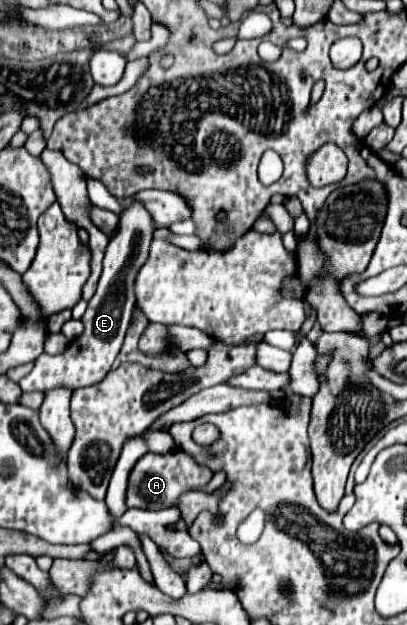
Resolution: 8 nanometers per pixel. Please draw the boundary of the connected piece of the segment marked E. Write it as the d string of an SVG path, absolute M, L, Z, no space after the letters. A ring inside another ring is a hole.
M136 202L130 208L124 208L124 214L120 218L120 230L108 244L104 260L102 260L102 276L98 280L98 290L90 298L88 308L82 316L84 334L78 340L78 350L70 350L70 346L68 346L68 350L58 356L40 354L40 358L36 358L36 362L34 362L32 372L18 382L24 392L30 392L30 390L46 392L46 390L58 388L58 386L76 390L76 388L92 386L92 384L98 384L104 380L104 376L110 372L110 368L122 348L124 334L130 324L130 316L132 316L134 302L136 302L134 300L134 282L136 282L138 270L142 268L142 264L148 258L148 246L152 242L152 232L154 232L152 218L142 204Z

